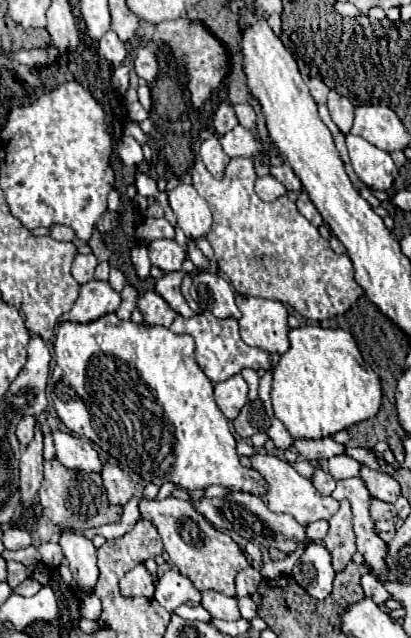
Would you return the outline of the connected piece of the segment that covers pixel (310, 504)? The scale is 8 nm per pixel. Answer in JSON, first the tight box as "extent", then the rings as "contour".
{"extent":[250,454,340,526],"contour":[[[256,454],[250,460],[252,460],[252,468],[258,470],[264,476],[264,480],[268,482],[268,492],[266,492],[264,500],[268,502],[268,508],[272,512],[286,512],[286,514],[294,516],[302,526],[308,526],[316,520],[330,520],[338,512],[340,504],[332,496],[322,496],[312,486],[312,482],[302,478],[286,460],[280,460],[270,454]]]}

